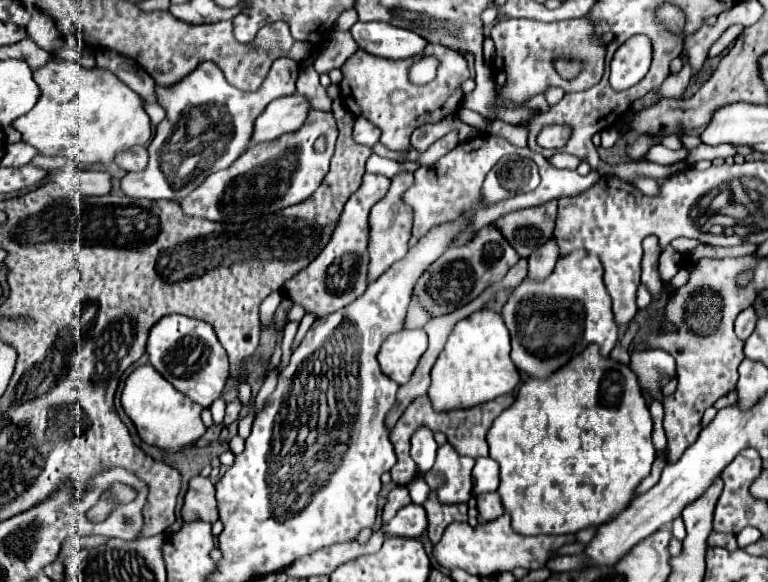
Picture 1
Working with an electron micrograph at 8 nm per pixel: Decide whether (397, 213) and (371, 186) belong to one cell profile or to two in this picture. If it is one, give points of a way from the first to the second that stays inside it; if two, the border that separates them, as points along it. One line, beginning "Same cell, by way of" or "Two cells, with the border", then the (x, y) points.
Two cells, with the border (367, 284), (369, 214), (372, 207), (380, 199), (383, 199), (390, 190), (391, 180)

